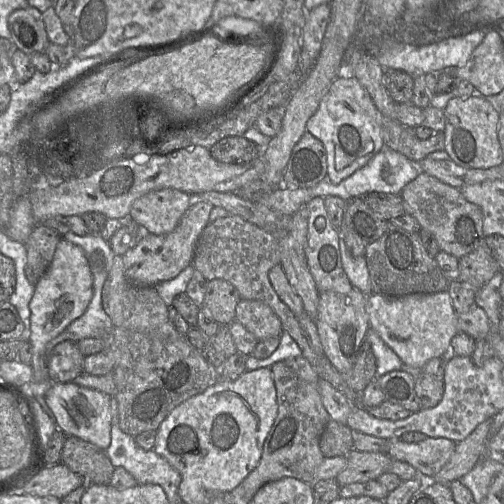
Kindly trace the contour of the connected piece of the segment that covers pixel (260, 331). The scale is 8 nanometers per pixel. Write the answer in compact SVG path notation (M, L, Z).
M241 299L236 307L235 320L258 341L279 337L284 332L282 323L274 311L258 300Z

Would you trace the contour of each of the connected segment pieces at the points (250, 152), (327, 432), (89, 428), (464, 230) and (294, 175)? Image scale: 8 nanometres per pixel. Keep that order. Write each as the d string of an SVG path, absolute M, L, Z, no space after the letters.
M243 136L225 137L209 151L215 160L228 164L247 163L259 157L256 143Z
M330 420L320 437L319 447L324 458L347 457L353 447L353 431L345 424Z
M72 382L54 383L45 394L45 401L54 416L54 423L66 436L75 436L106 451L111 442L111 396Z
M421 172L406 184L400 195L405 214L414 217L421 228L434 236L440 251L460 259L483 243L482 210L479 206L468 202L459 189Z
M307 130L293 147L282 177L287 189L313 188L327 175L323 143Z

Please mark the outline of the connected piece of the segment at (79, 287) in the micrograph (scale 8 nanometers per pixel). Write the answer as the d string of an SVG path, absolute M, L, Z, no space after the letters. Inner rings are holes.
M61 238L56 246L52 262L35 285L33 296L29 302L31 311L29 342L32 347L30 365L33 369L34 382L50 380L46 345L85 312L92 294L92 273L83 249Z

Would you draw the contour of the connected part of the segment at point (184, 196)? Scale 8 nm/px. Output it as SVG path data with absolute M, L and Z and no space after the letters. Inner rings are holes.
M164 188L148 192L134 201L129 218L149 233L162 235L172 232L190 207L190 194Z

